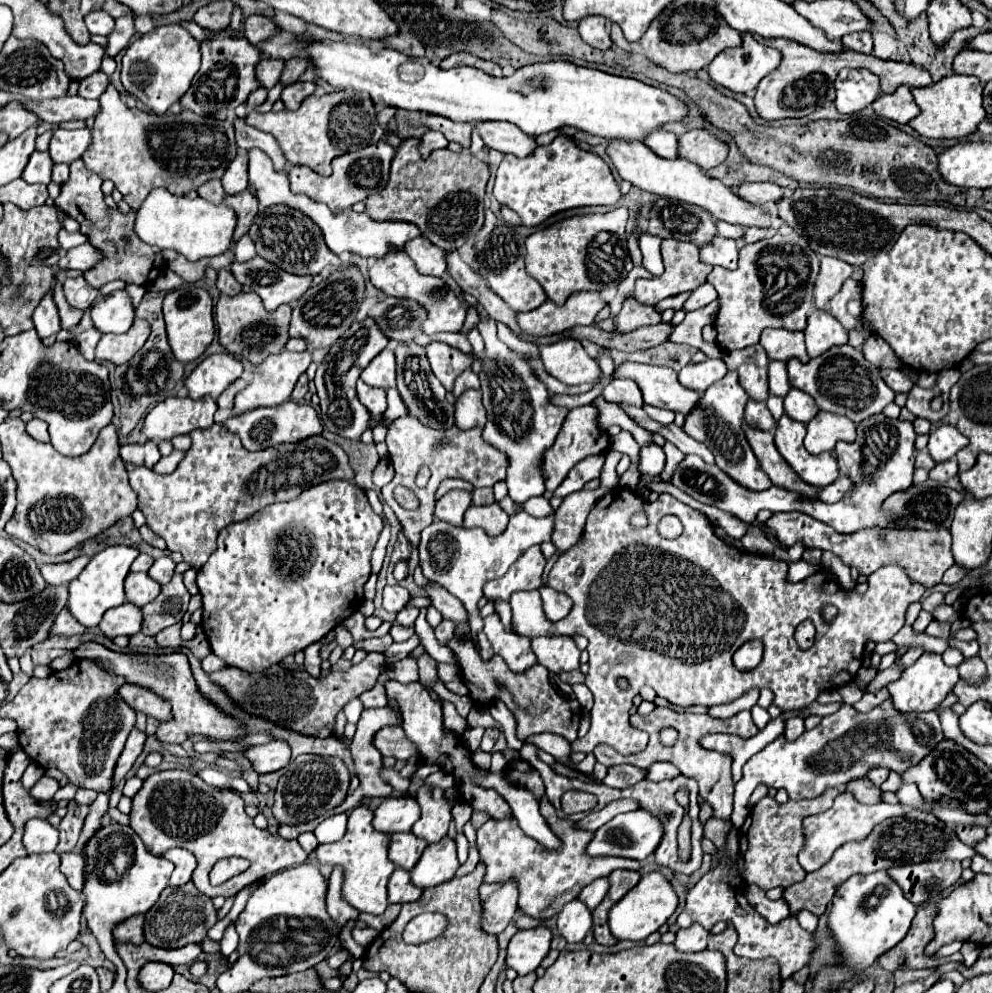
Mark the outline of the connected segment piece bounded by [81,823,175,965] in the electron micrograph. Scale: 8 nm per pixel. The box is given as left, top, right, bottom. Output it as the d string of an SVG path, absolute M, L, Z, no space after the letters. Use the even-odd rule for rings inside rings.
M119 823L97 829L95 835L85 843L83 857L85 857L85 885L81 889L85 897L83 917L87 919L87 927L99 941L105 957L115 965L122 961L113 947L115 925L123 923L125 919L137 913L147 913L157 903L161 891L169 885L169 877L175 865L165 857L153 857L145 849L141 837L129 825ZM115 855L127 855L129 865L121 873L115 871L117 867L113 867Z

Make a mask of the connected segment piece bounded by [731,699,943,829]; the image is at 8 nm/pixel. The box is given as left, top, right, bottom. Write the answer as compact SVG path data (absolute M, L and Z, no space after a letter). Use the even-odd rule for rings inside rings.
M891 699L883 701L883 705L869 713L859 713L851 705L843 705L837 713L823 717L815 729L805 731L793 743L779 737L745 763L743 777L735 785L731 821L737 829L745 823L745 805L759 783L775 789L787 789L791 799L817 797L827 787L841 787L851 779L865 777L873 767L887 767L901 773L901 769L921 761L921 757L925 757L925 753L929 753L929 749L933 749L941 739L943 731L937 711L899 713Z

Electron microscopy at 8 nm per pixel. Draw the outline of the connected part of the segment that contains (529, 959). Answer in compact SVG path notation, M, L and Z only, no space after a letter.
M535 927L529 931L517 931L507 947L507 967L519 975L535 971L549 953L551 931L547 927Z

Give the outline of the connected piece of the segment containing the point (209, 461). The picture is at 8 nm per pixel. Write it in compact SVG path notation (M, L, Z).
M215 423L209 429L195 429L189 437L193 445L173 473L161 475L135 465L127 465L127 471L133 491L139 495L139 511L145 515L149 529L165 539L169 551L179 551L183 561L193 569L205 565L215 551L215 541L223 527L243 521L271 503L291 501L317 483L353 479L347 453L323 435L255 453L247 451L241 439L223 423Z

